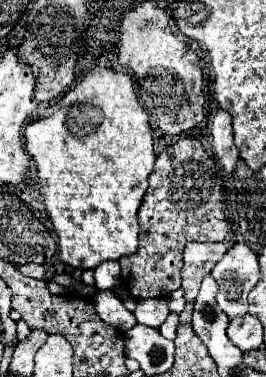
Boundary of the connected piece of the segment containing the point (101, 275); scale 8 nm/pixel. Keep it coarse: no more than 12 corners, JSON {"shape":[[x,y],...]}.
{"shape":[[106,261],[94,269],[98,289],[120,285],[120,263]]}

